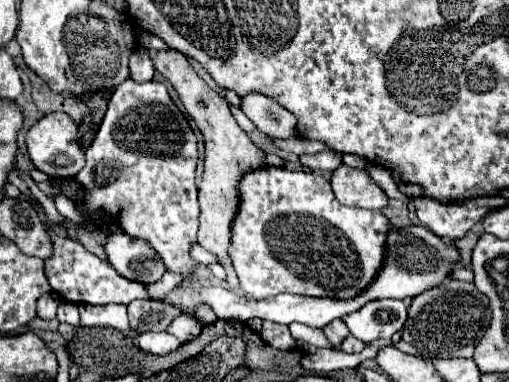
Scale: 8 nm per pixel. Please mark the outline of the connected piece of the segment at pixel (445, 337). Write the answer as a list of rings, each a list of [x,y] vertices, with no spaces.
[[[444,281],[440,287],[432,287],[414,297],[408,309],[408,321],[404,325],[402,339],[410,343],[418,353],[430,359],[442,357],[472,357],[474,347],[490,327],[492,311],[488,297],[468,281]]]

